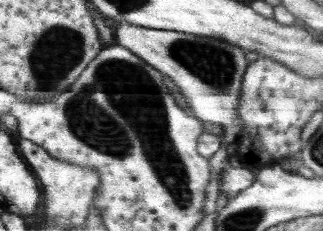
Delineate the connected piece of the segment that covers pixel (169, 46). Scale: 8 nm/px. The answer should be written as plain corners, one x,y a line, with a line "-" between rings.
120,22
113,35
114,43
136,52
147,64
169,75
173,83
179,85
181,93
187,97
187,103
191,105
197,119
207,123
218,123
223,128
224,137
220,138
220,148
209,159
211,178
206,187
206,197
202,206
206,214
214,213
217,211
216,201
220,195
218,174
228,163
232,153
227,146
232,146
243,130
239,114
240,100
244,84
243,73
248,69
243,48
211,36
184,31
156,30
127,22

